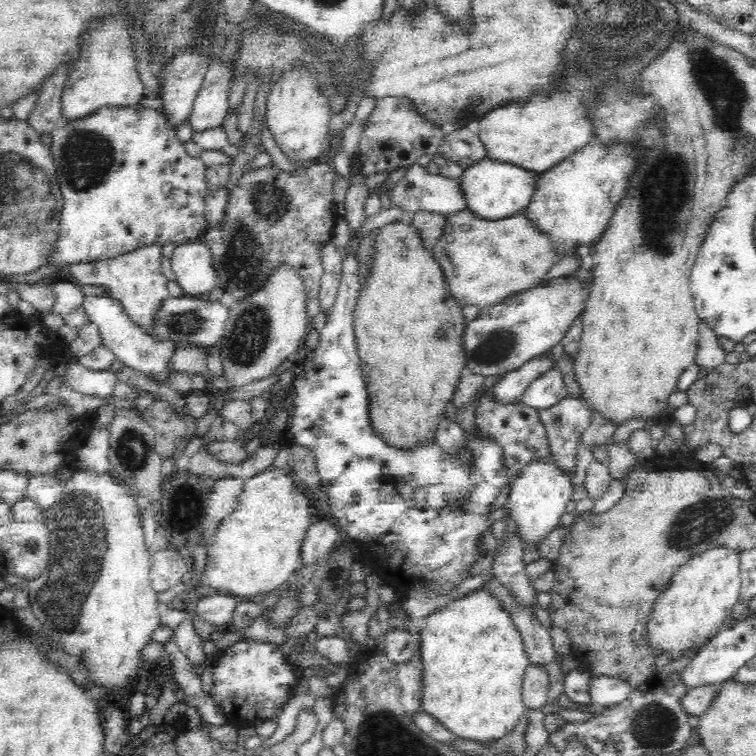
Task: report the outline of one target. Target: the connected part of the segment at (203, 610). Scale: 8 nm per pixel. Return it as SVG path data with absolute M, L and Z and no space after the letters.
M218 592L205 594L205 597L200 598L196 604L194 614L198 614L217 629L223 629L232 620L238 603L238 600L230 594L218 594Z

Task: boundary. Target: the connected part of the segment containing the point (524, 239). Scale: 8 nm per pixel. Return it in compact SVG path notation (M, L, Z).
M465 208L447 214L442 234L433 242L431 251L441 267L447 294L460 310L466 306L476 306L480 310L488 309L513 295L518 295L519 292L535 288L538 278L544 276L544 273L550 270L550 265L558 261L553 258L545 236L534 230L522 211L516 216L494 222L480 220L472 216Z

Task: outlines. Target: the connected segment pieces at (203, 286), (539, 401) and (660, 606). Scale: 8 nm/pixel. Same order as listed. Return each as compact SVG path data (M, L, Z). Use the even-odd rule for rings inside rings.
M201 238L187 240L184 244L175 246L169 261L184 296L197 298L216 287L211 250Z
M550 368L526 387L521 404L538 411L551 408L568 396L560 371Z
M724 545L707 548L692 556L672 576L670 586L654 608L649 625L654 647L662 648L664 654L670 652L672 658L678 658L682 656L682 652L704 644L718 630L722 631L720 624L730 616L732 607L738 602L740 572L741 552Z

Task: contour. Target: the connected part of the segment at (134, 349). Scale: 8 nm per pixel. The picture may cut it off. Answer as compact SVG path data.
M86 287L83 290L85 290L87 298L82 312L88 322L94 322L98 325L103 346L108 348L115 355L115 358L121 360L128 368L144 374L158 388L172 387L172 378L174 378L176 370L172 368L170 362L177 348L175 344L170 340L154 342L150 337L146 337L142 330L130 324L120 309L120 305L112 303L112 300L106 298L102 289Z

